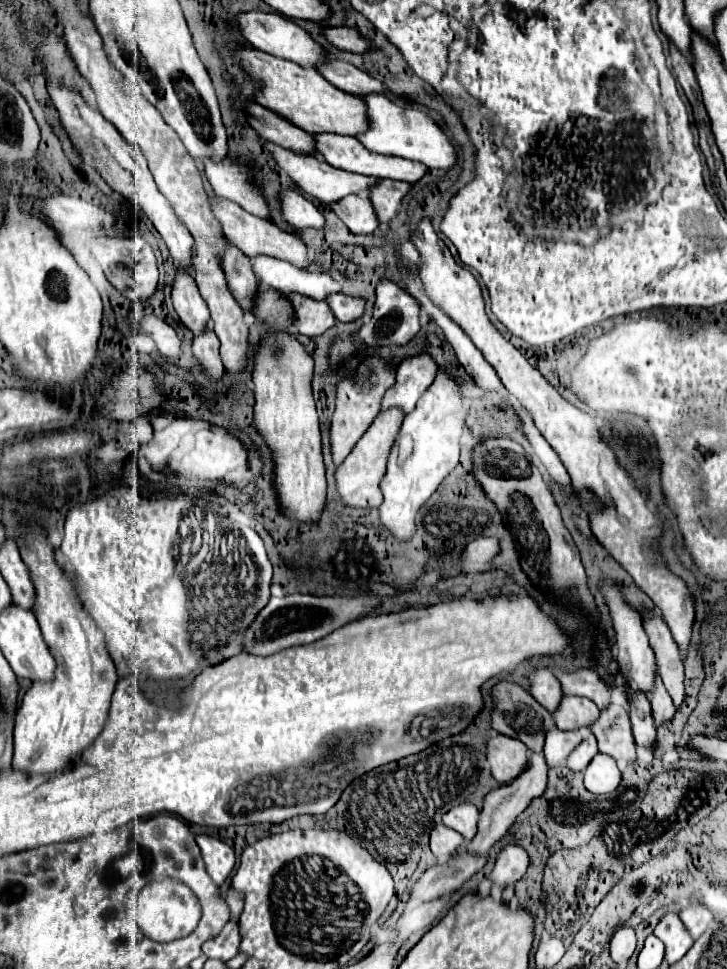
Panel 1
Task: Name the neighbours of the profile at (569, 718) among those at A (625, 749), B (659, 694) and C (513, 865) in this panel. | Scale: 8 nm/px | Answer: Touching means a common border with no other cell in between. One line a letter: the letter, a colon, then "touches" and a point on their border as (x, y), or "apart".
A: touches (593, 721)
B: apart
C: apart

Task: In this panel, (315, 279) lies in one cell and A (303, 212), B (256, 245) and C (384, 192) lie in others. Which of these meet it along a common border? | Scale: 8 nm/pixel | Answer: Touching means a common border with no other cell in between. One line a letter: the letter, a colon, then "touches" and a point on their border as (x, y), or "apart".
A: apart
B: touches (278, 258)
C: apart

